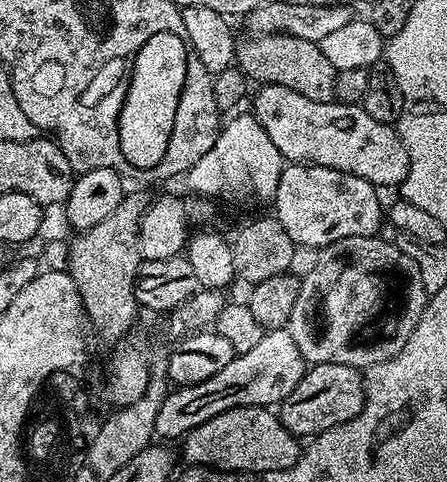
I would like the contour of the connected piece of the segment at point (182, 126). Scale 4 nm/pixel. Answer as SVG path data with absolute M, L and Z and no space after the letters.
M193 52L192 63L189 64L188 90L184 93L184 100L181 103L180 116L177 118L176 135L172 135L172 151L166 152L168 159L164 159L164 167L156 168L156 171L150 173L150 184L156 185L163 179L172 179L175 175L191 172L194 161L202 157L202 153L210 150L210 145L220 136L222 126L222 112L218 101L214 97L214 85L212 84L213 75L198 61L198 53Z

